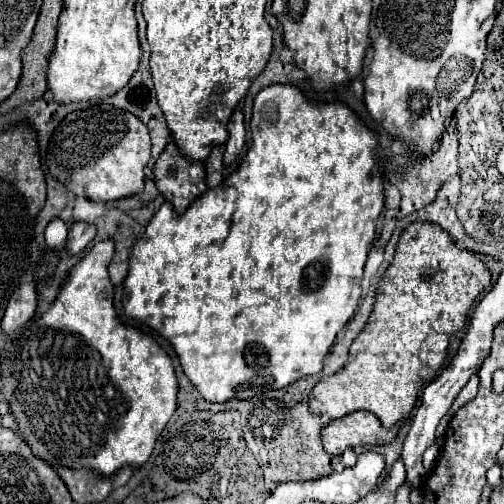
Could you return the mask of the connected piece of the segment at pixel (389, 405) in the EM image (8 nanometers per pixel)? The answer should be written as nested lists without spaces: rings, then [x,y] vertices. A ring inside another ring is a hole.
[[[420,220],[412,222],[400,236],[396,256],[378,286],[376,304],[368,324],[350,346],[348,364],[342,368],[342,372],[322,378],[314,386],[310,396],[310,412],[328,414],[332,420],[336,420],[358,410],[368,410],[376,414],[386,428],[408,418],[420,398],[422,388],[442,372],[450,338],[464,328],[476,296],[486,286],[490,286],[490,270],[484,262],[480,262],[470,250],[460,250],[450,236],[438,228],[438,224]]]

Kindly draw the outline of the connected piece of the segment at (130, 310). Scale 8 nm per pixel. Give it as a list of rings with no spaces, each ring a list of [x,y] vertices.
[[[274,84],[258,92],[252,108],[252,146],[242,158],[236,172],[232,172],[222,186],[202,194],[184,214],[176,214],[170,204],[162,204],[146,226],[146,232],[136,240],[130,254],[130,268],[124,280],[124,290],[128,294],[128,304],[124,314],[128,318],[144,322],[148,328],[156,330],[166,338],[184,370],[188,380],[196,386],[208,402],[226,402],[232,398],[248,400],[258,392],[284,388],[304,376],[318,374],[322,370],[324,356],[328,354],[336,334],[346,326],[360,300],[360,278],[366,262],[368,248],[376,238],[376,220],[384,210],[384,174],[377,163],[376,148],[378,136],[360,124],[358,116],[344,104],[312,104],[308,102],[296,86]]]

